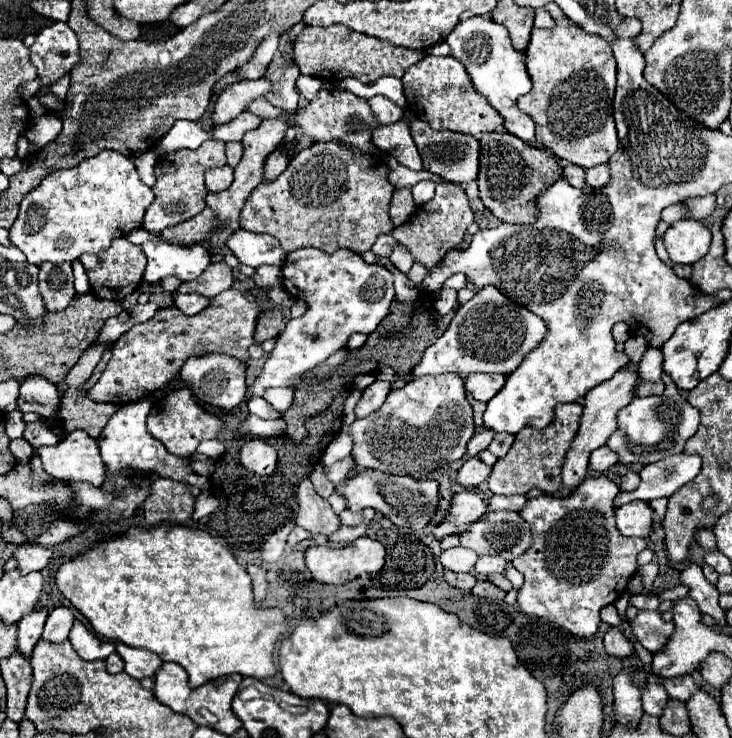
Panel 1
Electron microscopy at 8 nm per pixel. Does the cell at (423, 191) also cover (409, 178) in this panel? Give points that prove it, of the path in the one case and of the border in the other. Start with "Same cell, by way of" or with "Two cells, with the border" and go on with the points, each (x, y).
Two cells, with the border (411, 188), (418, 184), (418, 182), (421, 182), (422, 180), (433, 180), (436, 181), (437, 184)

